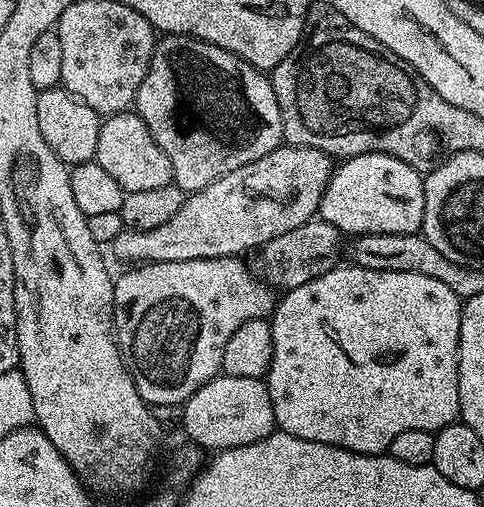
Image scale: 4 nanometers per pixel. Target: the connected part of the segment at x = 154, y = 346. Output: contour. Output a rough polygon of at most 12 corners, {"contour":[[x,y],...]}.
{"contour":[[241,257],[151,261],[113,282],[139,395],[180,406],[275,293]]}

